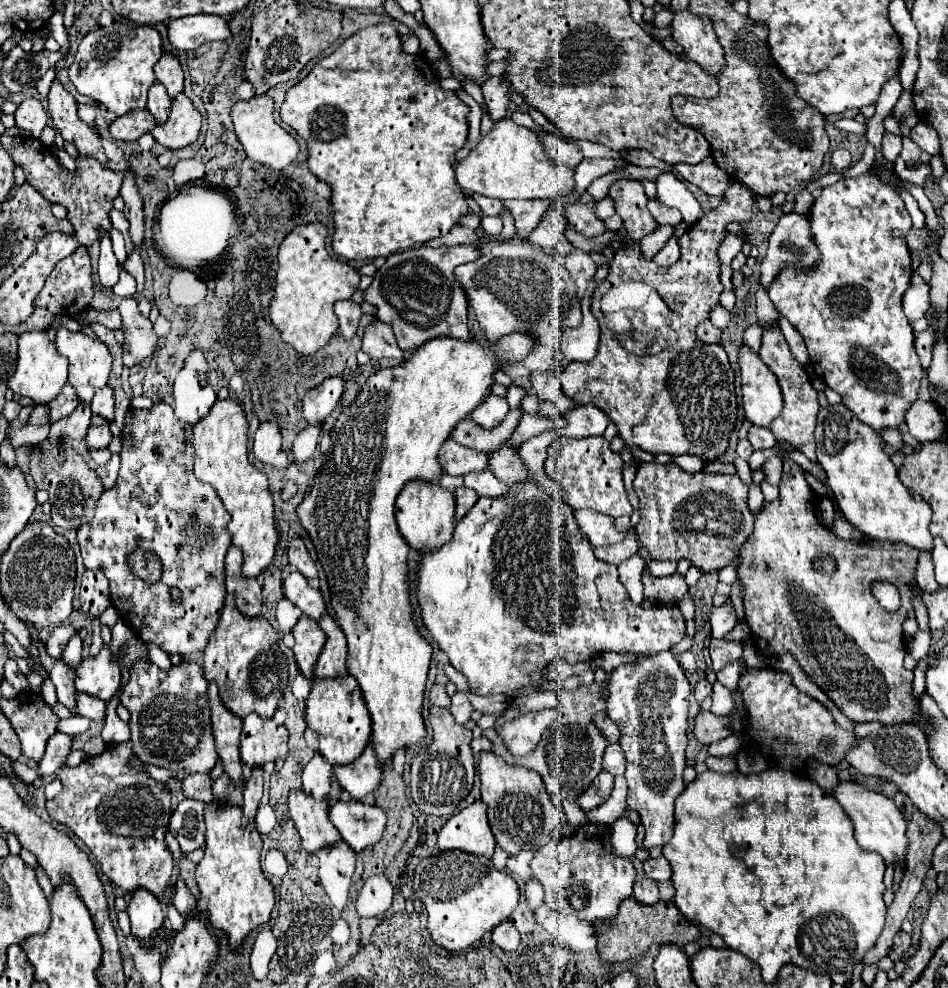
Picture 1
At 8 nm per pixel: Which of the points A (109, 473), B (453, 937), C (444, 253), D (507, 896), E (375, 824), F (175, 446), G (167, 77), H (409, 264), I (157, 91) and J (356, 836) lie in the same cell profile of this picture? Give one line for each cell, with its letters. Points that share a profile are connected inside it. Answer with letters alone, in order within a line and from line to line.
A
B D
C H
E J
F
G
I

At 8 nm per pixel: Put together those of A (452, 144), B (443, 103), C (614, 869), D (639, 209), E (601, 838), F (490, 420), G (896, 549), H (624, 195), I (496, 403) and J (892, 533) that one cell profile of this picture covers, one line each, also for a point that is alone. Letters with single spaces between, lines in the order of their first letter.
A B
C E
D H
F I
G
J

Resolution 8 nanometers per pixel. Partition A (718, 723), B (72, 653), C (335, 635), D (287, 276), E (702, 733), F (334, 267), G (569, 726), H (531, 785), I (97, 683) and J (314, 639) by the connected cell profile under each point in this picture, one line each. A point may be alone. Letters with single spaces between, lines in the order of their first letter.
A E
B
C
D F
G
H
I
J

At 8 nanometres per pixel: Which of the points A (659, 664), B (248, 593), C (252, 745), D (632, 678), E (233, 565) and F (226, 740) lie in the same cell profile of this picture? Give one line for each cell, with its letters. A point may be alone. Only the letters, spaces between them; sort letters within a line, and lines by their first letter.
A D
B E
C
F

